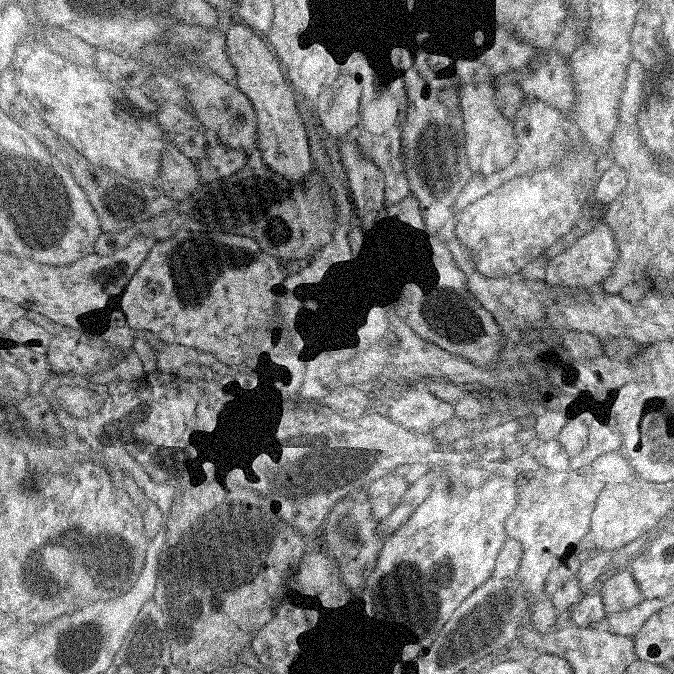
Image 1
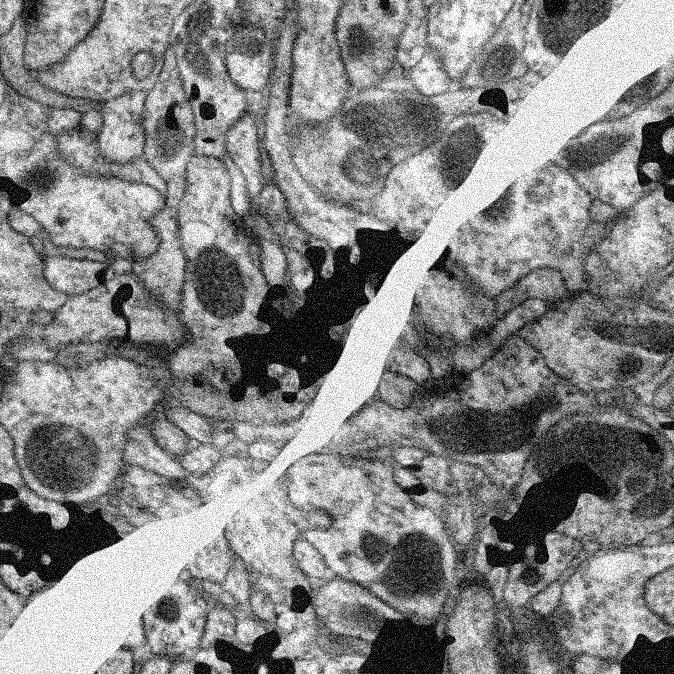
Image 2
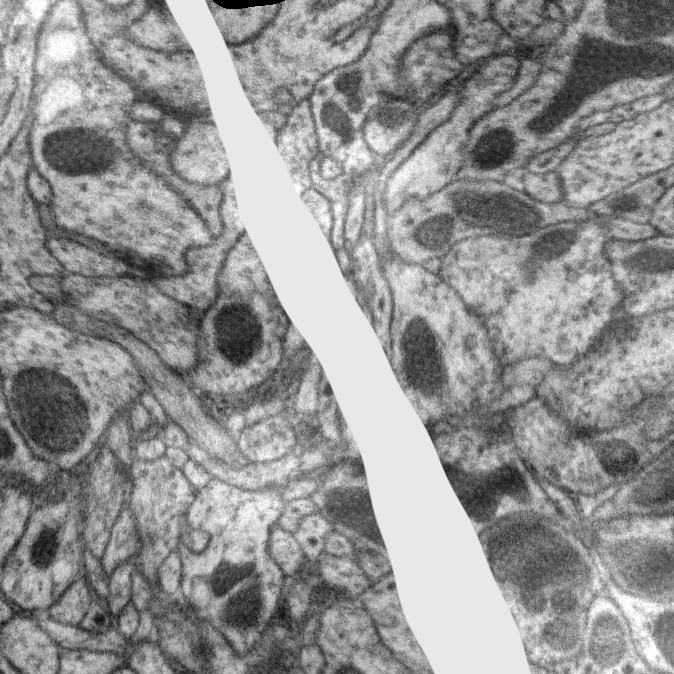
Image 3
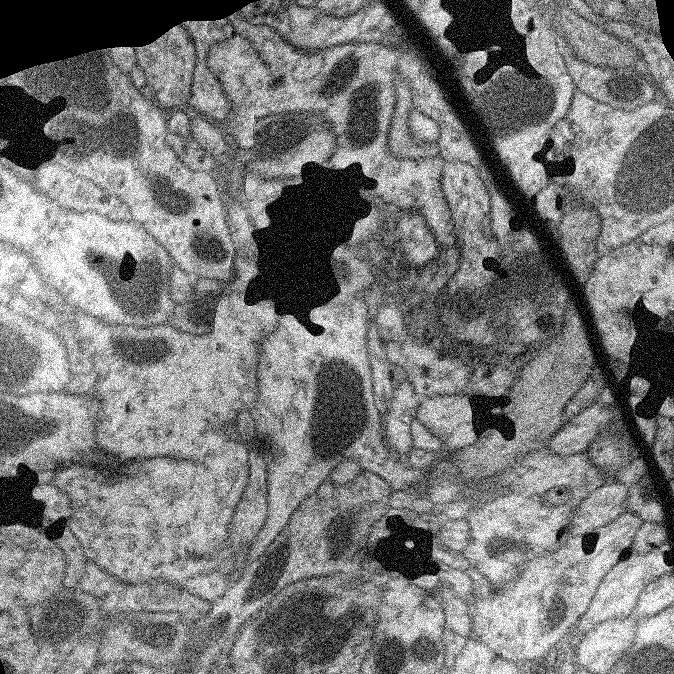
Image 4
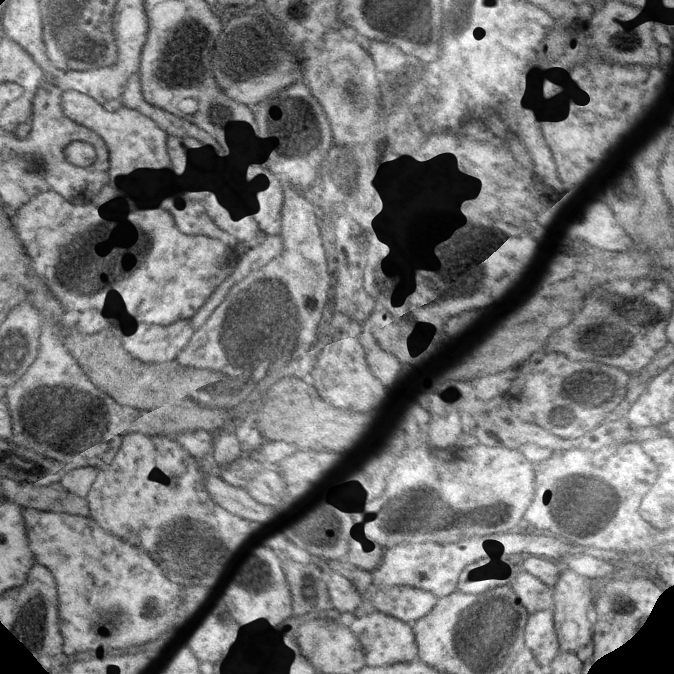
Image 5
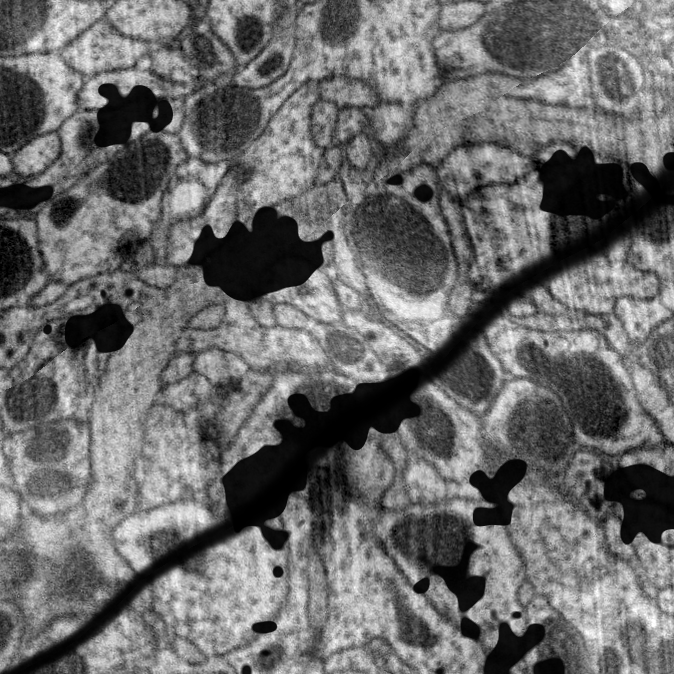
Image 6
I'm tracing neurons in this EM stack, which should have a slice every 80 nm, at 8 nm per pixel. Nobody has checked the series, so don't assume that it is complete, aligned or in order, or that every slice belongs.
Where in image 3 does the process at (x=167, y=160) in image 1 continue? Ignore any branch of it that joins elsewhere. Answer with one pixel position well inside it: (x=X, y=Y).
(x=541, y=187)

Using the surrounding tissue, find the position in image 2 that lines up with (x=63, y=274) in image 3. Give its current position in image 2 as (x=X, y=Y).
(x=64, y=300)

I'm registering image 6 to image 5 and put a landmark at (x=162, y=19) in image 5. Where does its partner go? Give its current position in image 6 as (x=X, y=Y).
(x=630, y=417)

